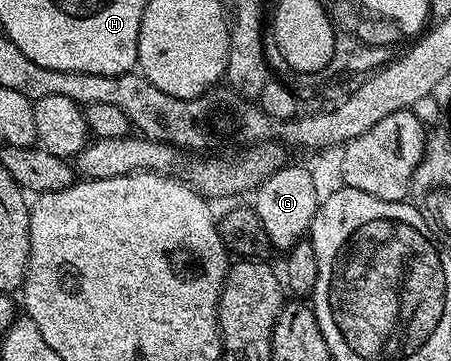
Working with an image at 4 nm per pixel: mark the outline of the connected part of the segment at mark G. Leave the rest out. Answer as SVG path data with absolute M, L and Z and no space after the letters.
M286 164L278 172L274 172L262 185L254 191L254 209L258 220L262 220L262 228L266 228L266 236L278 251L287 252L294 244L305 241L312 229L312 221L316 215L318 197L316 198L316 178L304 166Z

